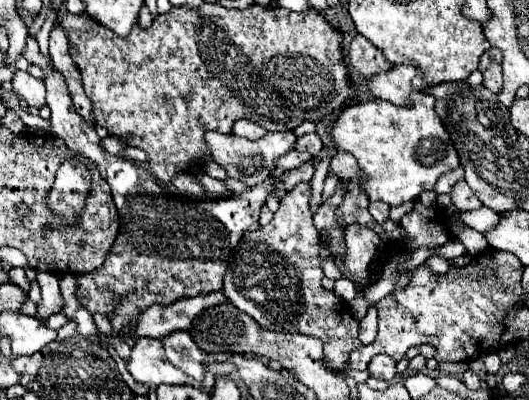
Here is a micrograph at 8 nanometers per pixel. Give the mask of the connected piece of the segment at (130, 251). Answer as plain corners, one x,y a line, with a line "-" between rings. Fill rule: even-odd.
32,37
26,41
24,57
46,71
46,103
52,109
48,133
56,139
62,139
72,153
84,155
96,165
100,177
106,179
112,189
120,215
120,237
114,243
106,263
96,271
76,277
78,297
86,299
84,307
90,313
102,315
110,311
112,327
114,331
120,331
124,325
132,323
140,311
154,303
168,305
180,297
222,291
222,277
226,273
230,253
246,231
254,231
258,227
258,213
268,193
272,193
272,181
268,179
246,193
234,193
216,201
186,199
186,195
160,187
150,171
142,165
136,165
136,161
104,151
94,127
86,125
74,111
64,77
58,71
50,71
50,63
40,55
38,43
-
114,295
124,297
122,307
110,307
110,299

